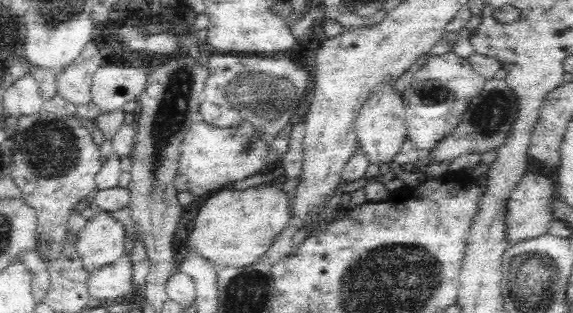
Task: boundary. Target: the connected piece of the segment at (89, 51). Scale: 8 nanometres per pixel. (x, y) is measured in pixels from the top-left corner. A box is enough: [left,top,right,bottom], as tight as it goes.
[56,40,103,108]

